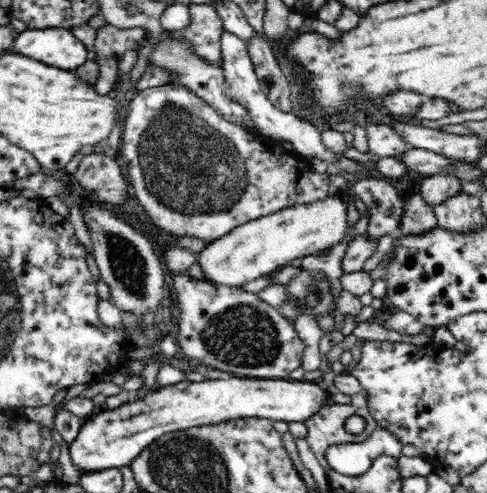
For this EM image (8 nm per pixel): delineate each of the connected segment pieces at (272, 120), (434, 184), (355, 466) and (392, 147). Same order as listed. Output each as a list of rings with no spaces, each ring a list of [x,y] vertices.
[[[222,30],[220,35],[221,55],[223,58],[223,71],[225,74],[225,83],[228,96],[231,96],[236,102],[247,108],[247,111],[252,117],[252,121],[256,123],[258,130],[264,134],[273,137],[274,139],[290,142],[292,148],[298,152],[299,156],[306,158],[318,158],[326,161],[328,164],[334,164],[339,169],[339,172],[352,174],[360,179],[384,179],[384,176],[377,174],[372,169],[372,165],[362,162],[357,159],[352,159],[342,156],[342,154],[334,153],[324,146],[321,133],[318,127],[311,122],[310,119],[302,120],[291,113],[278,110],[269,100],[262,89],[260,81],[254,73],[252,67],[252,59],[248,54],[246,42],[232,32]]]
[[[454,175],[427,176],[420,182],[417,192],[420,193],[422,201],[430,205],[430,210],[433,212],[435,206],[441,205],[445,200],[460,193],[461,185],[460,179]]]
[[[377,428],[362,442],[344,443],[328,448],[327,464],[342,475],[364,474],[376,457],[388,455],[398,458],[402,446],[394,434],[384,428]]]
[[[386,124],[366,127],[369,152],[379,157],[398,157],[408,148],[407,142],[400,134]]]

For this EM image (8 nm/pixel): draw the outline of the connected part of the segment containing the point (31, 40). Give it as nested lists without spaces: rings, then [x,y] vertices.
[[[26,29],[13,42],[12,51],[60,70],[76,70],[88,60],[88,50],[66,29]]]

